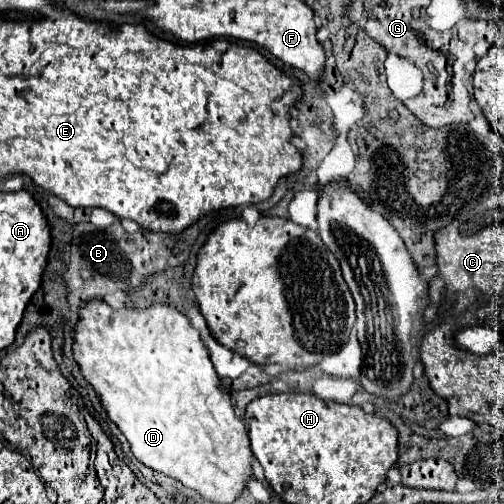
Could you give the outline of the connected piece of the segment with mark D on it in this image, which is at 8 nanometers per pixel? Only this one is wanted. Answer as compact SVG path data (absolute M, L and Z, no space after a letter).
M90 299L90 301L86 301L86 305L80 307L78 317L80 319L78 319L76 327L74 327L74 343L72 343L74 359L76 359L78 367L80 367L82 377L92 385L92 389L100 397L102 409L106 411L108 419L114 421L116 427L122 431L122 435L128 439L134 457L140 463L144 463L146 467L150 467L150 469L154 469L158 473L164 473L164 475L180 481L182 485L198 491L208 501L214 501L214 503L232 503L242 493L242 489L246 485L246 479L252 475L252 467L250 467L252 451L250 451L250 445L248 445L244 423L236 419L234 407L232 407L232 401L230 401L230 395L224 391L218 375L214 373L214 365L210 365L210 355L206 353L206 347L202 345L200 333L192 327L192 323L188 321L188 317L182 311L178 311L174 305L162 303L162 301L150 303L150 307L144 307L144 309L138 309L138 307L114 309L114 307L110 307L102 299Z

